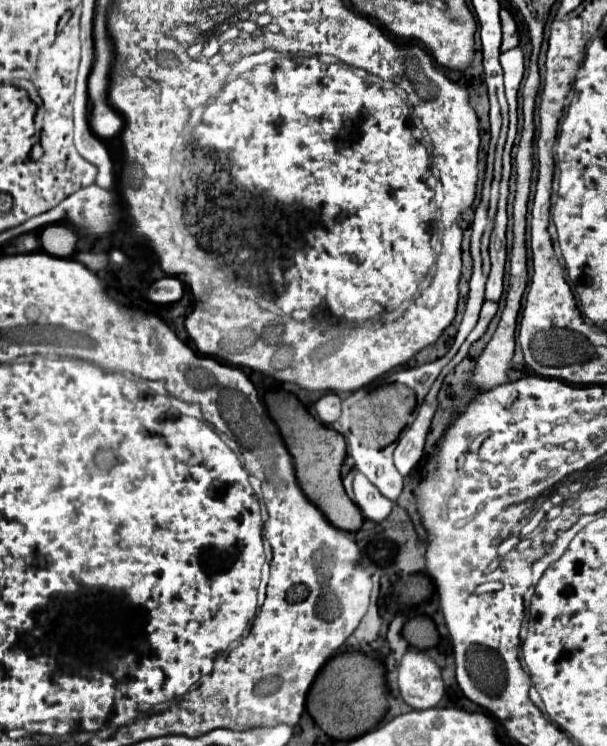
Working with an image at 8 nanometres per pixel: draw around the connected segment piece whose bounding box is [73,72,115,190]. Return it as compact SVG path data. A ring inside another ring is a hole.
M85 72L77 74L77 88L73 98L73 116L75 116L75 148L77 152L97 166L97 178L95 184L107 190L115 190L115 174L113 174L113 162L109 158L107 148L103 142L89 130L87 124L87 76Z

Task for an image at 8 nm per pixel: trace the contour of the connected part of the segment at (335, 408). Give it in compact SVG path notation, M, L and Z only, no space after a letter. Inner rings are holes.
M325 394L317 400L315 410L323 424L333 424L341 416L341 398L335 394Z

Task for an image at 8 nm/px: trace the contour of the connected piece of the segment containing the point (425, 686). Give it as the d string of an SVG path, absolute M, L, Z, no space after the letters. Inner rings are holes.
M409 648L399 666L401 698L411 708L433 708L445 694L439 666L427 652Z

